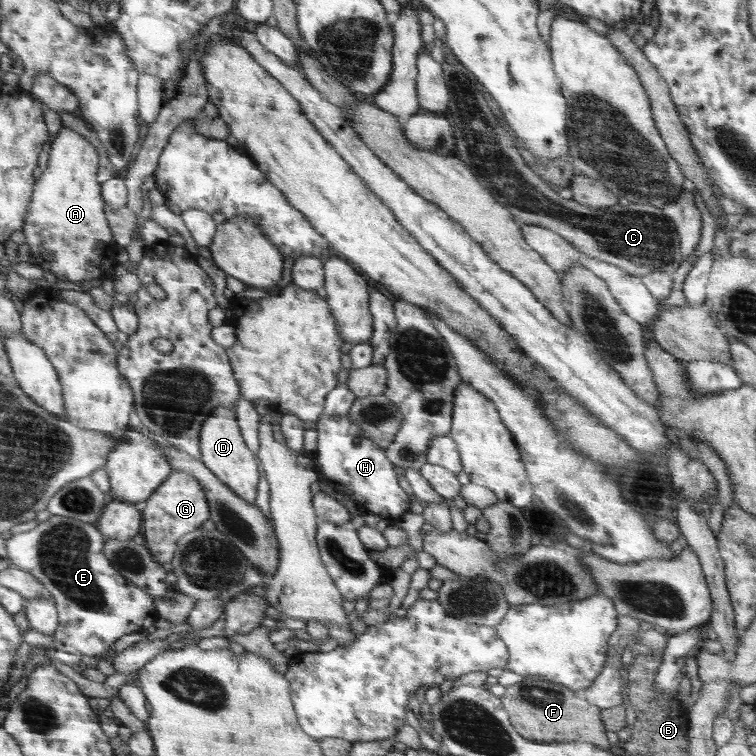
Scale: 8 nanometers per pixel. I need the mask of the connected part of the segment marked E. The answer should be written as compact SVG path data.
M53 515L48 521L38 525L26 534L11 535L7 540L8 552L13 562L30 574L37 576L53 593L59 610L59 627L55 632L55 649L72 654L108 657L114 651L114 644L128 634L141 632L158 624L161 612L150 591L134 584L113 565L106 556L106 536L94 523L83 522L79 518Z

